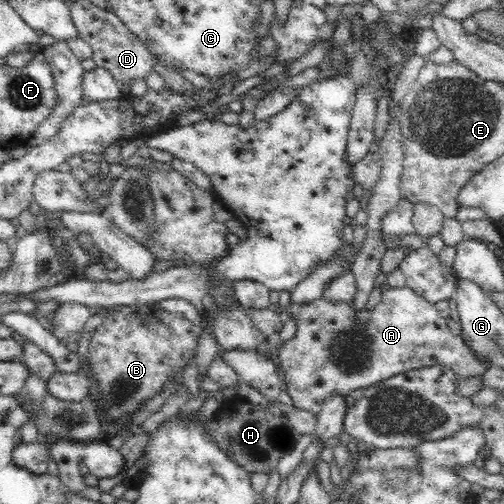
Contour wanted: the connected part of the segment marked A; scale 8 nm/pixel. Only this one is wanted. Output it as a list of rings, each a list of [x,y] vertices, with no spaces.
[[[408,286],[384,290],[381,301],[371,309],[364,305],[362,309],[351,313],[350,302],[330,301],[322,296],[306,304],[290,302],[285,308],[285,314],[295,323],[296,331],[290,340],[274,341],[278,360],[286,374],[285,383],[295,409],[308,411],[316,418],[331,397],[344,397],[357,389],[379,384],[412,370],[440,366],[450,369],[460,381],[480,377],[490,364],[476,359],[464,340],[448,327],[446,319],[440,316],[436,307]]]

